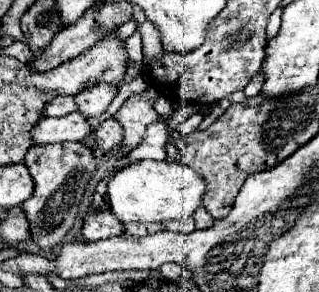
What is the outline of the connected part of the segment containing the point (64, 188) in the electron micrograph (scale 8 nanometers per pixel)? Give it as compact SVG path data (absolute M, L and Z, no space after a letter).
M84 143L34 145L28 149L28 153L24 157L24 165L28 167L28 171L34 179L34 193L20 207L30 223L32 241L42 251L46 251L46 255L52 259L54 245L58 245L62 241L62 237L68 233L68 229L72 227L72 223L76 219L84 189L96 169L94 157L92 157L92 151Z

